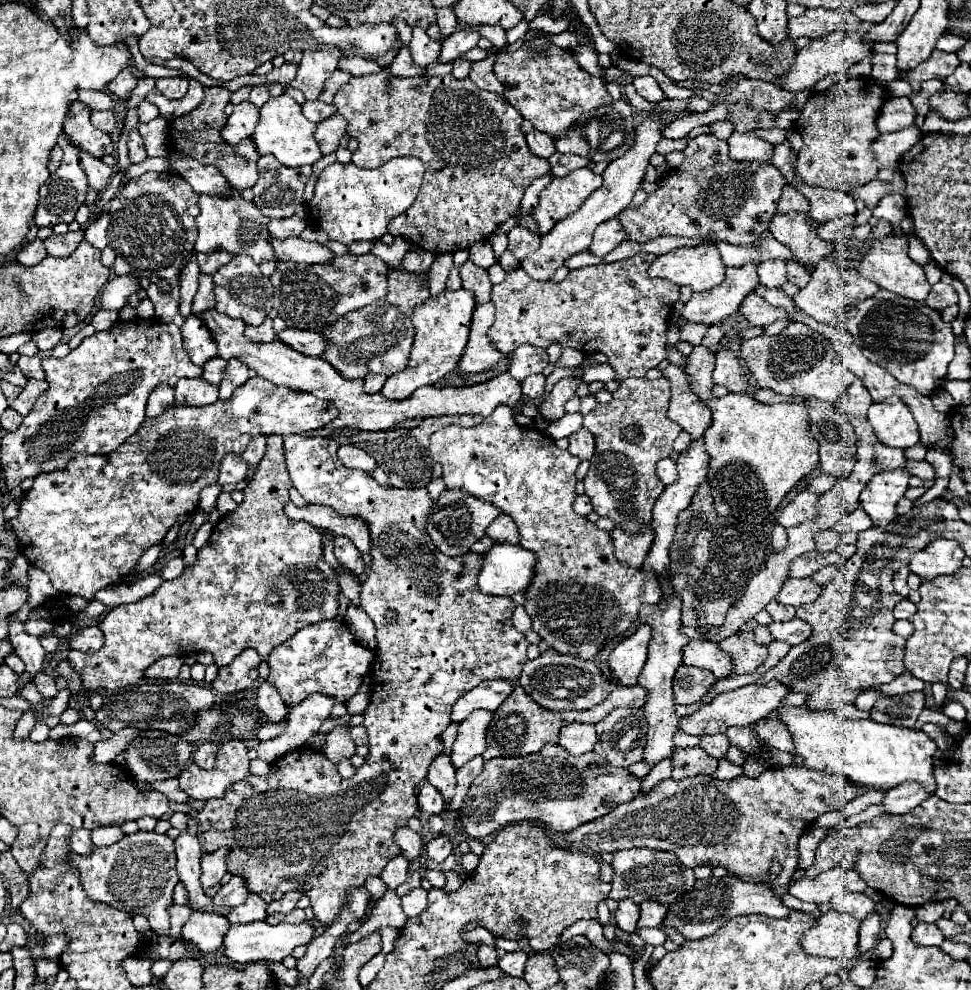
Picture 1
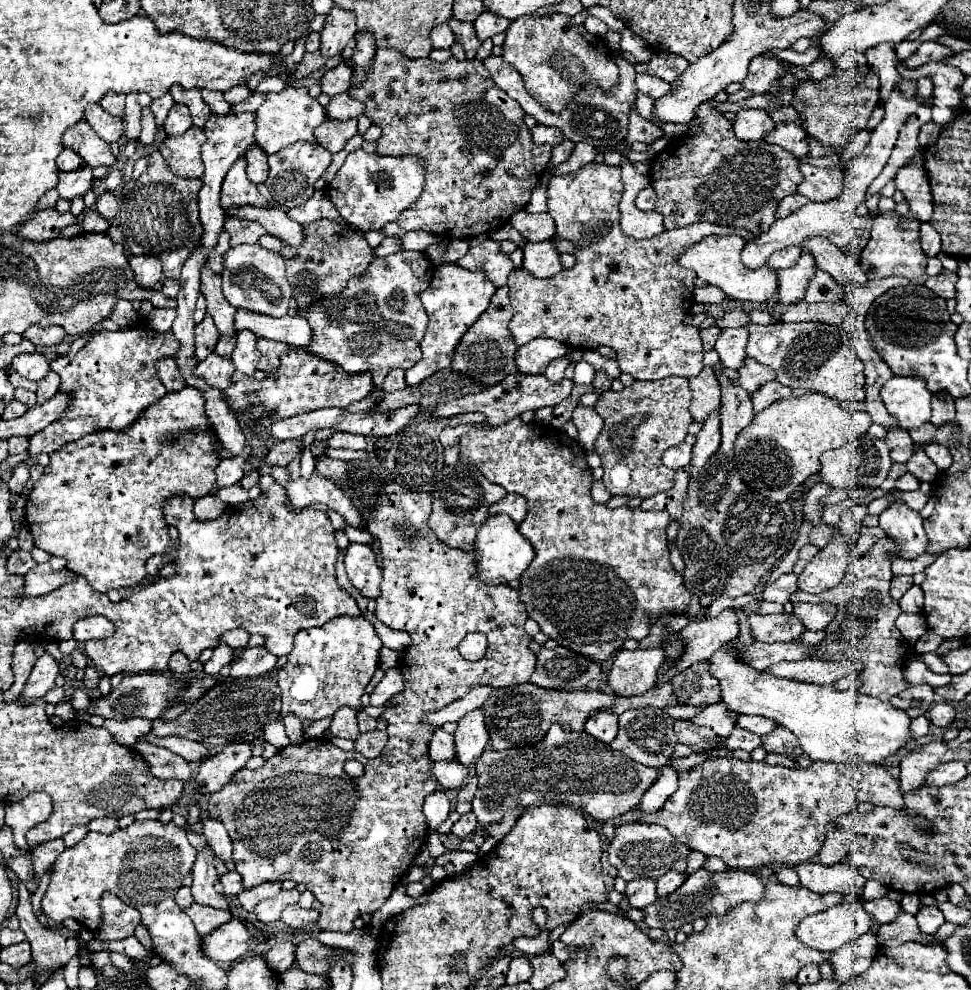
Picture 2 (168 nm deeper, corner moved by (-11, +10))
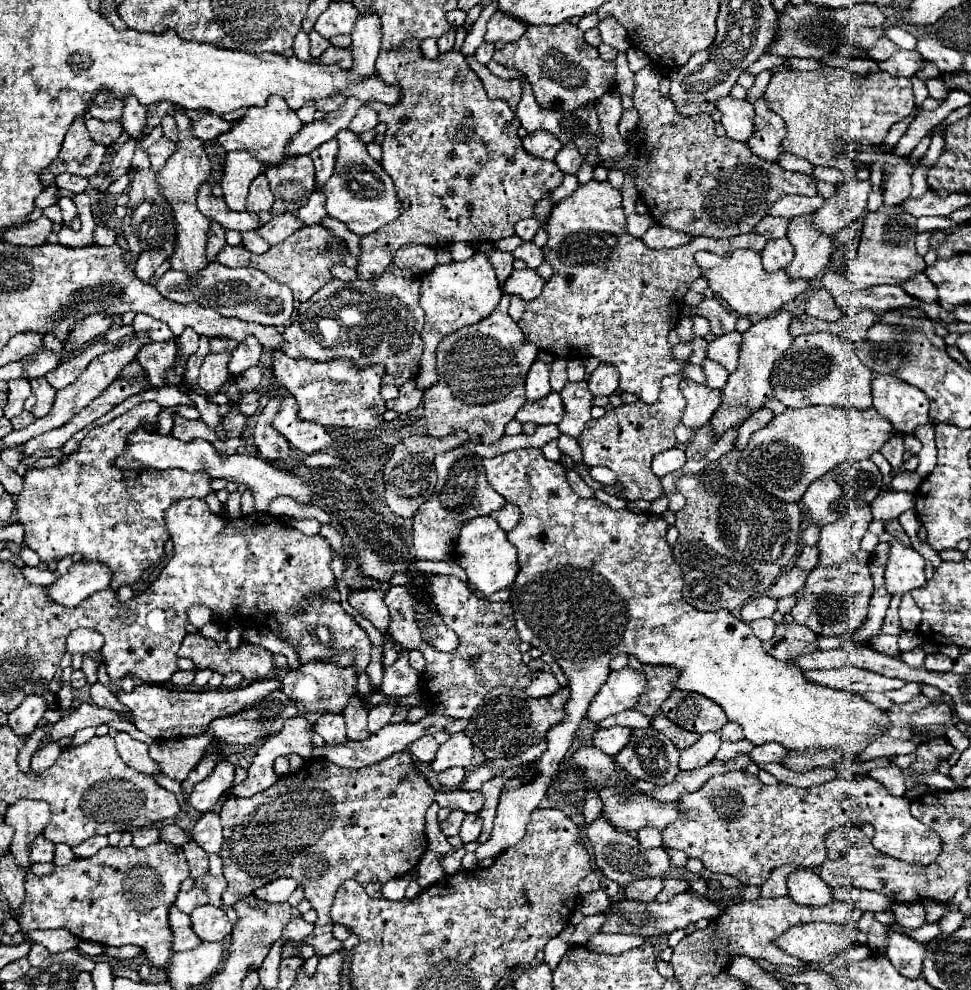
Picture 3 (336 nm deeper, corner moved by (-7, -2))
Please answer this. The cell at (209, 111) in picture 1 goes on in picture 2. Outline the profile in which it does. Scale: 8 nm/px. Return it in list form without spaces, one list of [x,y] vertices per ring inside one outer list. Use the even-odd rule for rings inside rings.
[[[251,144],[243,158],[247,160],[247,178],[253,184],[261,184],[267,178],[267,154],[257,144]]]

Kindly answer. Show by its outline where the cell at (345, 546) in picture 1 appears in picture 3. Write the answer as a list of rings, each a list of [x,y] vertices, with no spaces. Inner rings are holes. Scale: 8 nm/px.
[[[357,590],[349,592],[349,604],[363,616],[367,618],[381,634],[387,632],[389,628],[389,608],[383,602],[385,594],[381,590]]]

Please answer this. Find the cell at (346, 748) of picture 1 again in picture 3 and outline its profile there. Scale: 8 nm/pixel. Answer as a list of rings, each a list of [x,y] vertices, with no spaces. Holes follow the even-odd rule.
[[[325,714],[321,720],[313,724],[315,732],[327,742],[327,744],[343,744],[345,742],[345,718],[341,714]]]

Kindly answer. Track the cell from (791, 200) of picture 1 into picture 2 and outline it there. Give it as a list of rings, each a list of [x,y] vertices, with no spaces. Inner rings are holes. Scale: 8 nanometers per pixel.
[[[793,194],[793,196],[783,198],[781,204],[779,204],[779,208],[777,208],[777,218],[785,218],[785,216],[797,212],[797,210],[799,210],[801,206],[805,206],[807,202],[809,202],[809,198],[801,196],[801,194]]]

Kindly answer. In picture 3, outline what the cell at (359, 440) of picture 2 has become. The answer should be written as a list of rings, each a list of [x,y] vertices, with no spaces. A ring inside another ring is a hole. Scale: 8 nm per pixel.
[[[269,384],[269,386],[263,386],[263,388],[257,388],[257,392],[263,394],[263,396],[279,398],[281,400],[279,412],[275,414],[271,426],[277,432],[281,432],[301,452],[313,454],[313,452],[319,452],[323,448],[329,448],[335,442],[323,430],[321,424],[307,422],[307,420],[299,418],[299,414],[297,414],[297,400],[291,396],[289,390],[285,390],[285,388],[273,388]]]

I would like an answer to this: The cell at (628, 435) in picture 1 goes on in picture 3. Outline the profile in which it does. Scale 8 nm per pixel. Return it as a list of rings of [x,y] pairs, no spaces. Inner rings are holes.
[[[665,376],[661,382],[661,392],[657,402],[645,404],[641,400],[633,404],[621,404],[617,408],[607,410],[607,414],[599,420],[589,420],[585,430],[579,436],[579,446],[583,452],[583,460],[587,466],[607,466],[611,468],[619,484],[625,486],[623,492],[617,492],[613,486],[607,486],[607,492],[625,500],[647,500],[663,496],[663,488],[659,478],[651,472],[651,460],[655,454],[669,450],[677,444],[673,428],[681,422],[681,412],[685,408],[685,398],[679,388],[681,376]]]

